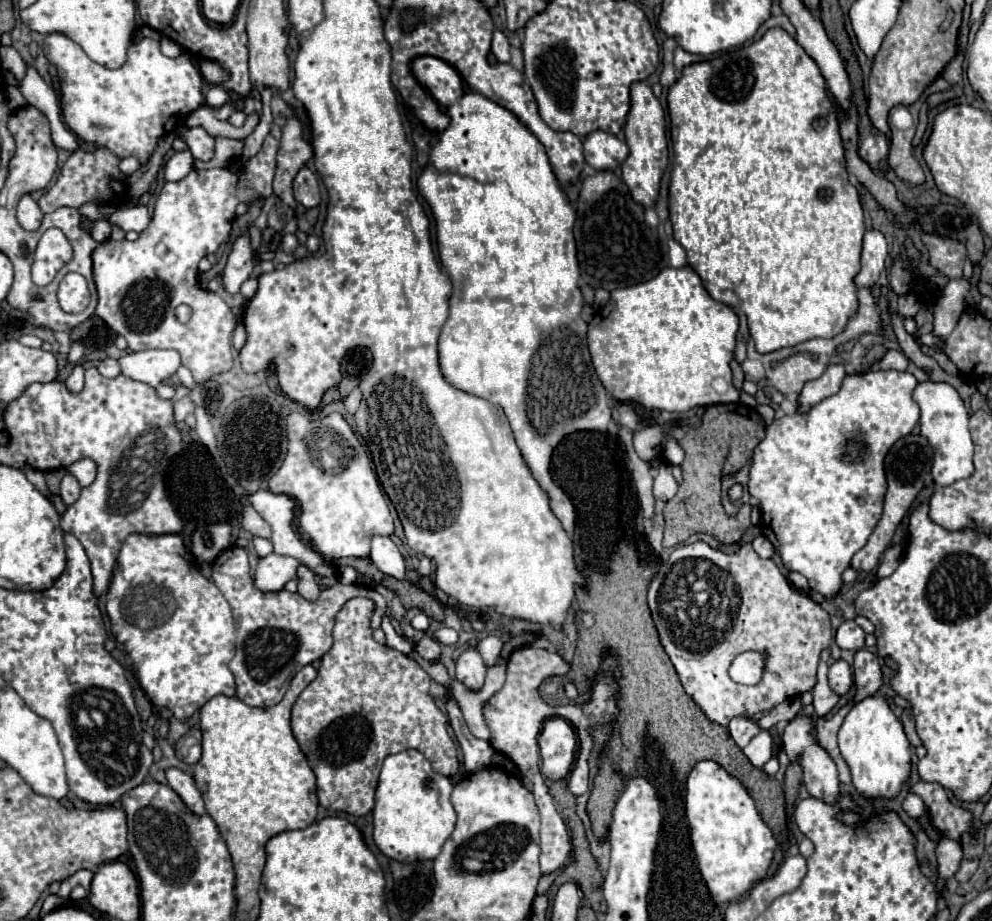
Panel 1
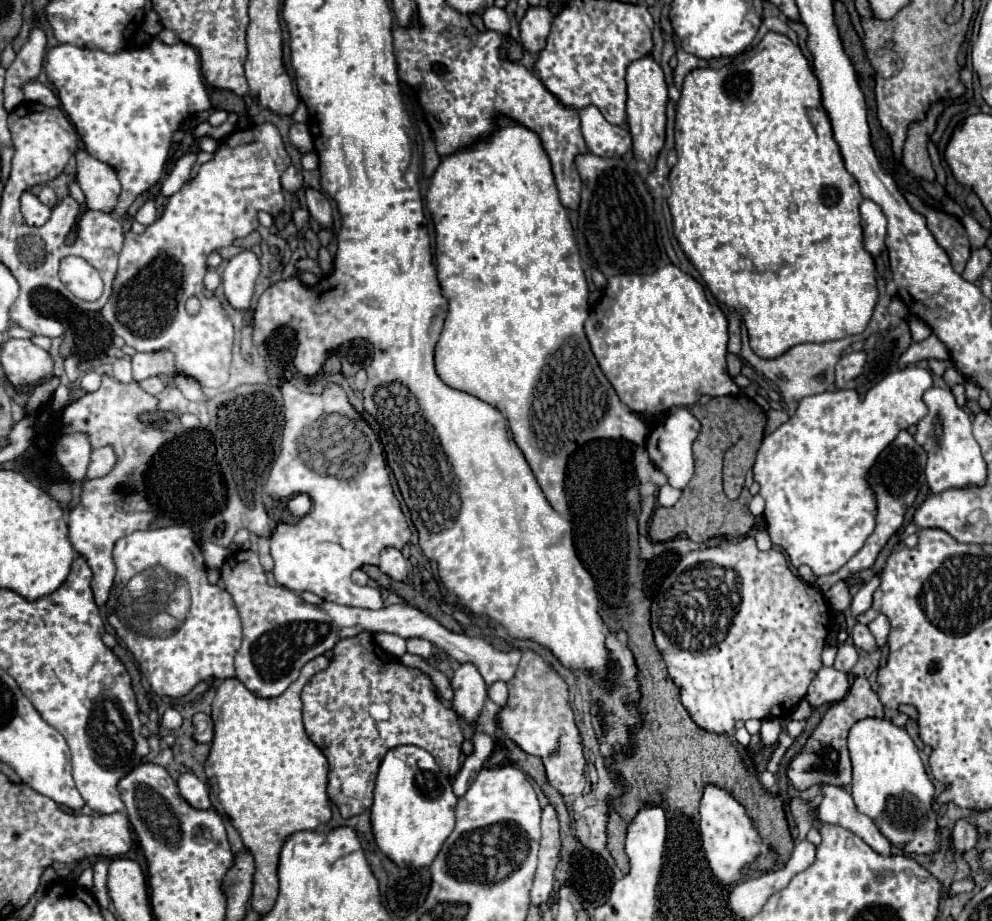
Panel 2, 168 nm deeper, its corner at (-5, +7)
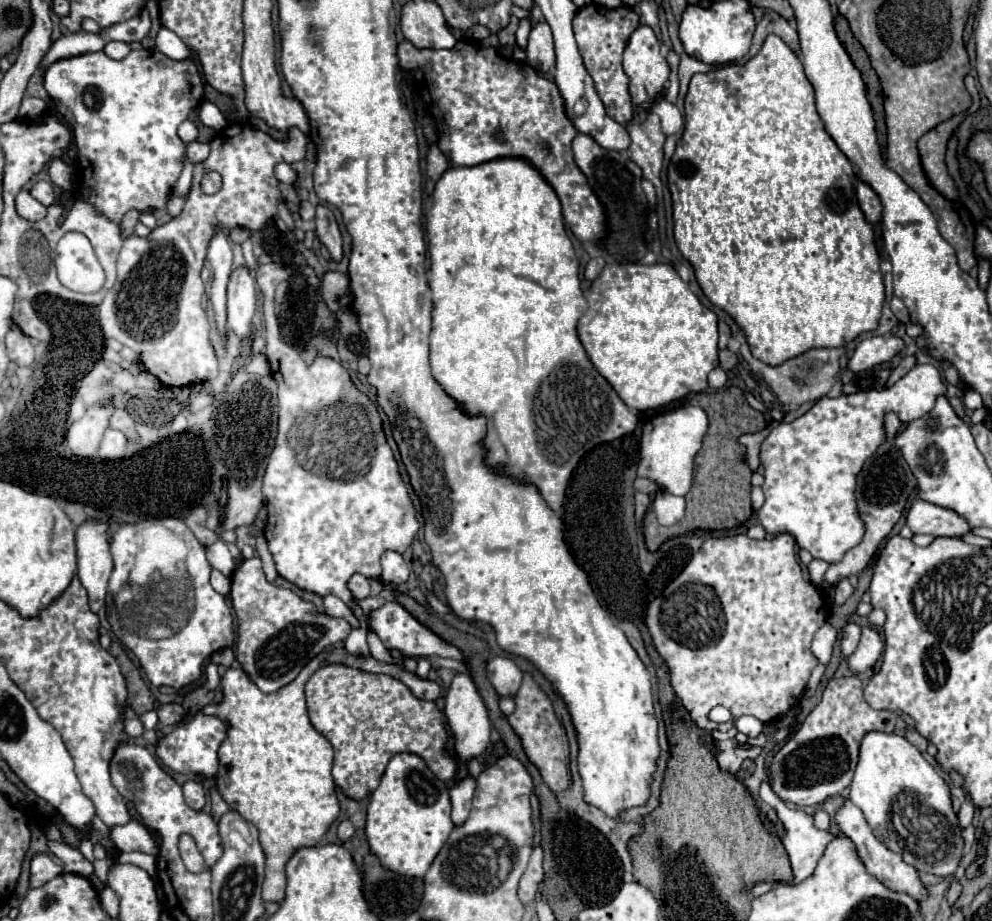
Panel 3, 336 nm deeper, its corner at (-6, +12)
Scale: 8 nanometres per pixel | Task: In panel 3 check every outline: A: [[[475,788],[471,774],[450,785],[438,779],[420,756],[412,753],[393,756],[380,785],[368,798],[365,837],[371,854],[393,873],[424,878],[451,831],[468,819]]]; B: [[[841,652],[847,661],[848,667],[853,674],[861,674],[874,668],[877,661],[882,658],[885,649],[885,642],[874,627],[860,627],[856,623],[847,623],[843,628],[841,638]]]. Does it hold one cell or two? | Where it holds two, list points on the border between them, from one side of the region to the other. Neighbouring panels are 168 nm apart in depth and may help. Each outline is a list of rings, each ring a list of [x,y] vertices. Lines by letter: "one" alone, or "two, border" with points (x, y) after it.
A: two, border (450, 785), (448, 791), (451, 806), (450, 819), (455, 826)
B: two, border (862, 628), (857, 647), (844, 657)

